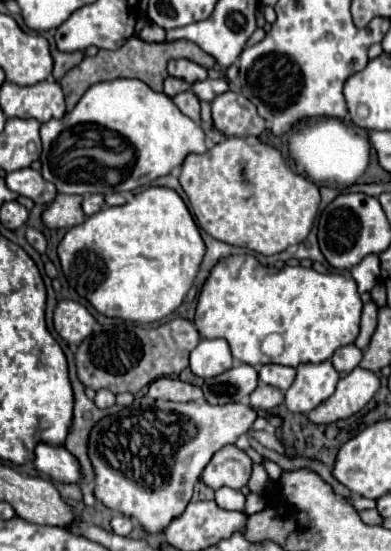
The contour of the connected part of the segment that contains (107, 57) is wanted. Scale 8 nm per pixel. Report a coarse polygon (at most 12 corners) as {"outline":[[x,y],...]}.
{"outline":[[133,36],[119,50],[99,50],[59,80],[67,110],[89,86],[139,78],[163,90],[167,60],[215,58],[189,40],[151,44]]}

